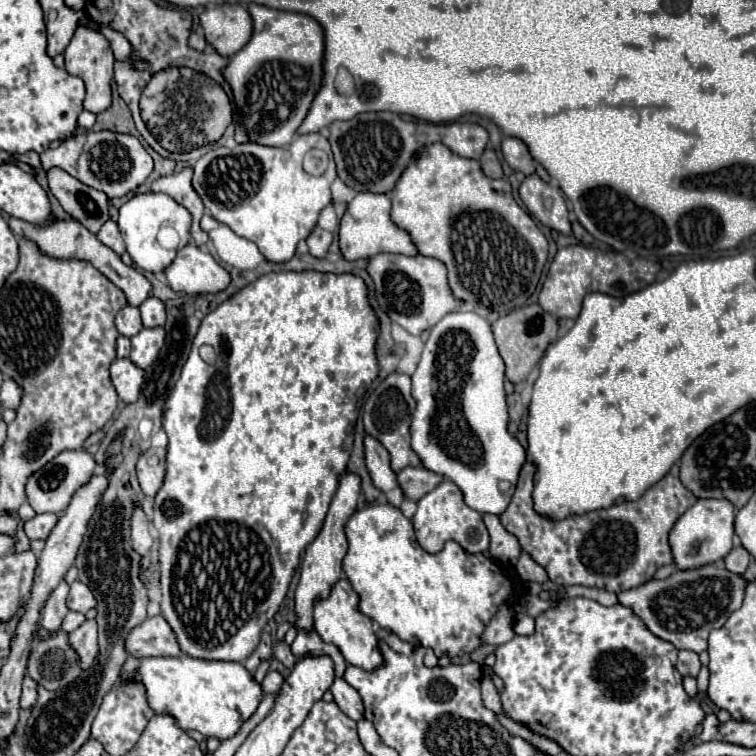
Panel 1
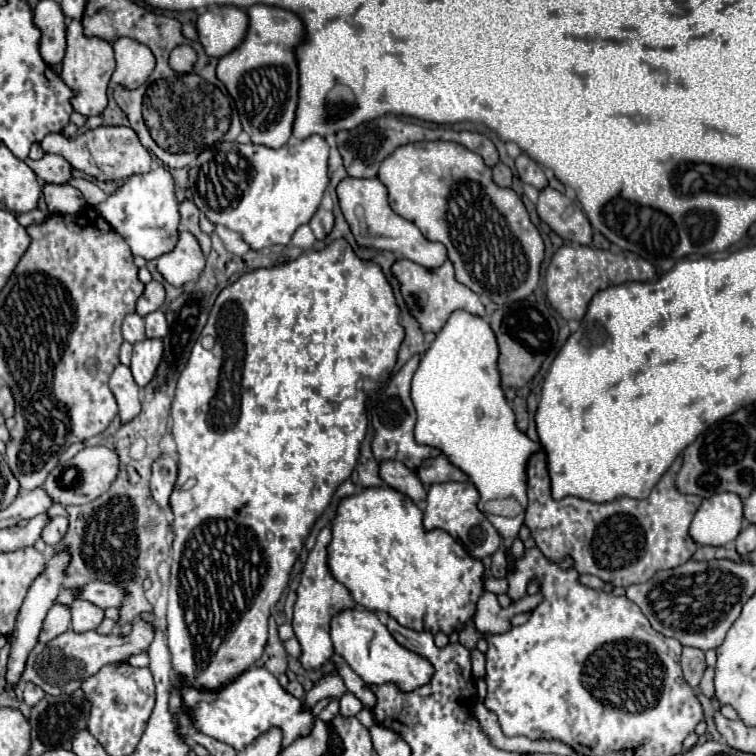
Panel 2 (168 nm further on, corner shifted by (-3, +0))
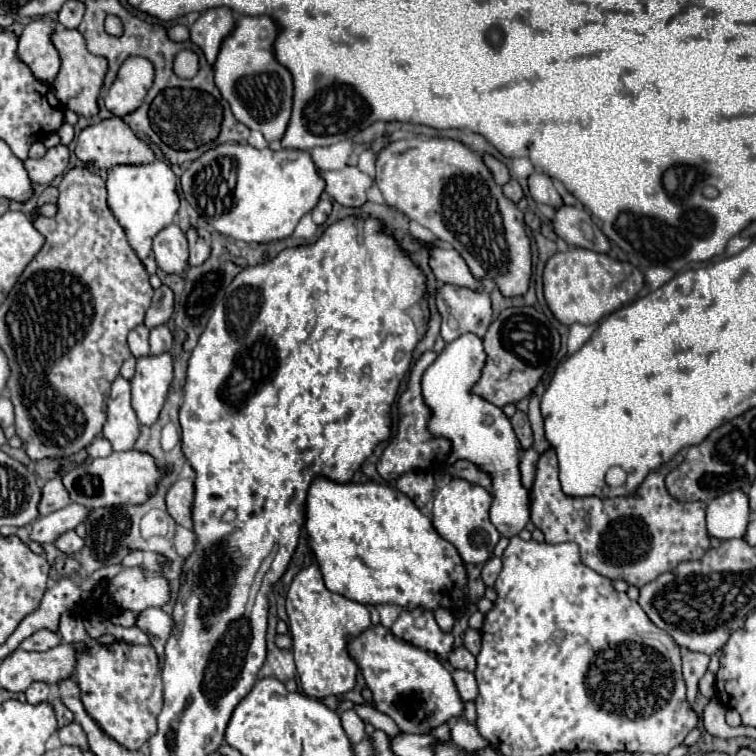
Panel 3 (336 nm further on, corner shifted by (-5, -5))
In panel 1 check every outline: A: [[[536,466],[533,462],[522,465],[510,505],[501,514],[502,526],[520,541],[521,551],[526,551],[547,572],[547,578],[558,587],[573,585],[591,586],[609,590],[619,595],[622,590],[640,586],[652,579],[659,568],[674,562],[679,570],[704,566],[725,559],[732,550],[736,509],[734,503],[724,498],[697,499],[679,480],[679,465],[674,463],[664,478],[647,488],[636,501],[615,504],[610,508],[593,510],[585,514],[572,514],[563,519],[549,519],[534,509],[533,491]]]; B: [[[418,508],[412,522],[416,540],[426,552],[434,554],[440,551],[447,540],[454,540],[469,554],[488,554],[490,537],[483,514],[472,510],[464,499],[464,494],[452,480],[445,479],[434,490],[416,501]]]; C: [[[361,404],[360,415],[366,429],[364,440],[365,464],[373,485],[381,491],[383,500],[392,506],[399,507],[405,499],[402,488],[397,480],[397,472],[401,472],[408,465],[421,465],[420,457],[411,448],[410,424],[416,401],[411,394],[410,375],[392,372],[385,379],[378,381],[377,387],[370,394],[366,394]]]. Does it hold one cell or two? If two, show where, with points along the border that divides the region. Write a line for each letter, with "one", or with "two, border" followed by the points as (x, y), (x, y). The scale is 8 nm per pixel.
A: two, border (697, 499), (668, 532), (668, 542), (673, 561)
B: one
C: two, border (366, 435), (368, 434), (373, 437), (389, 453), (390, 466), (396, 472)

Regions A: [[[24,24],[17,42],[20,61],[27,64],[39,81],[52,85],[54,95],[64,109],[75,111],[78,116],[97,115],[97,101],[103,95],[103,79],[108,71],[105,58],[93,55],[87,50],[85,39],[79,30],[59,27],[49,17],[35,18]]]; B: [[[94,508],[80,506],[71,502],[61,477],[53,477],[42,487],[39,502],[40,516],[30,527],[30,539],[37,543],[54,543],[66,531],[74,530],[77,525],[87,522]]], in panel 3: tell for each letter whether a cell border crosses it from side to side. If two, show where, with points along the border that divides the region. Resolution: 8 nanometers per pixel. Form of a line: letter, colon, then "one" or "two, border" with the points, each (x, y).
A: two, border (58, 26), (50, 35), (50, 42), (60, 58), (60, 65), (52, 80), (52, 84)
B: two, border (71, 503), (49, 514), (40, 516)

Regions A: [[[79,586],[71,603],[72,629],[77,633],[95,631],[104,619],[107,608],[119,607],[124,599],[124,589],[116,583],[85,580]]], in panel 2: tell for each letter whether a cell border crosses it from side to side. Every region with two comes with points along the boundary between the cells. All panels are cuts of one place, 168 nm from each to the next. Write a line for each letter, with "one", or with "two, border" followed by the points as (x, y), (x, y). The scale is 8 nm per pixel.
A: two, border (75, 599), (90, 601), (103, 611)

